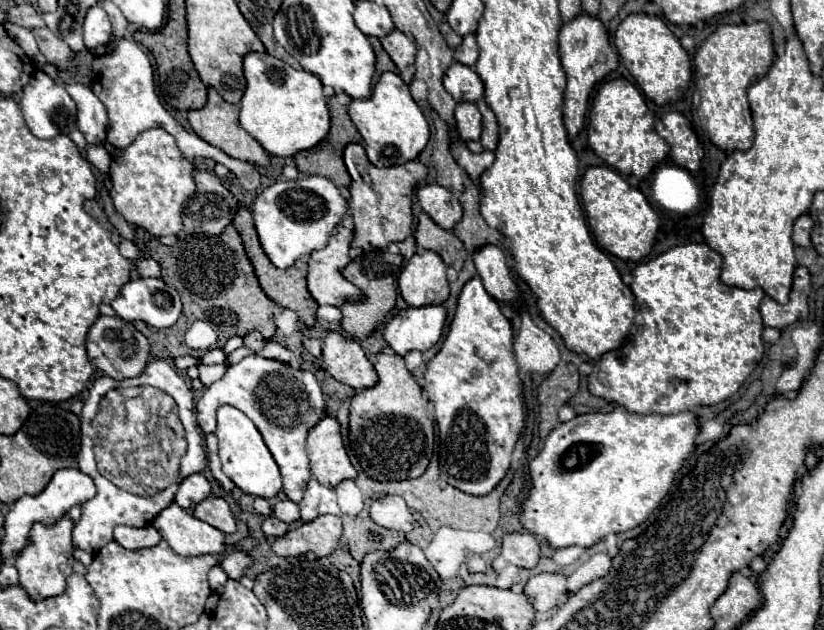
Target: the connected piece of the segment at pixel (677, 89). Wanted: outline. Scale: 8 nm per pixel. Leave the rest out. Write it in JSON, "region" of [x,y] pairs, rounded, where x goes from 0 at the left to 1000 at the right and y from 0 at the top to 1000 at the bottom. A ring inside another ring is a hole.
{"region":[[[783,21],[766,22],[751,37],[744,65],[756,94],[756,103],[768,119],[785,157],[797,167],[819,163],[826,157],[839,129],[839,97],[805,30]]]}

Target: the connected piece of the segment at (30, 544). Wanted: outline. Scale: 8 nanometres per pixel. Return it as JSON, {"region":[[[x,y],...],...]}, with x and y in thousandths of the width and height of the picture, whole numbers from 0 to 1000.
{"region":[[[76,817],[64,833],[40,830],[33,852],[33,868],[18,887],[23,922],[28,932],[33,932],[38,951],[57,951],[57,948],[74,944],[74,938],[79,938],[79,919],[81,913],[89,910],[86,843],[89,843],[89,824],[84,817]]]}

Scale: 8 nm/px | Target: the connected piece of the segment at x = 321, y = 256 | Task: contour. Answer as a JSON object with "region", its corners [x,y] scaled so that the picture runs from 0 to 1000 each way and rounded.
{"region":[[[409,357],[402,370],[399,386],[387,395],[380,398],[375,405],[375,437],[373,437],[373,459],[377,465],[377,471],[385,478],[385,484],[404,484],[404,487],[414,487],[421,478],[433,478],[438,475],[438,462],[433,462],[433,456],[428,456],[428,449],[424,449],[416,437],[414,427],[426,414],[424,408],[424,389],[426,389],[428,370],[424,363],[419,363],[416,357]]]}

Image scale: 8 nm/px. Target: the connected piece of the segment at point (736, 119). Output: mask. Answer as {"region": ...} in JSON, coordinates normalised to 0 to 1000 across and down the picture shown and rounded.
{"region":[[[897,37],[870,43],[846,78],[843,90],[841,190],[854,205],[865,230],[877,240],[904,240],[914,230],[914,189],[907,141],[924,125],[938,100],[936,43],[931,37]]]}

